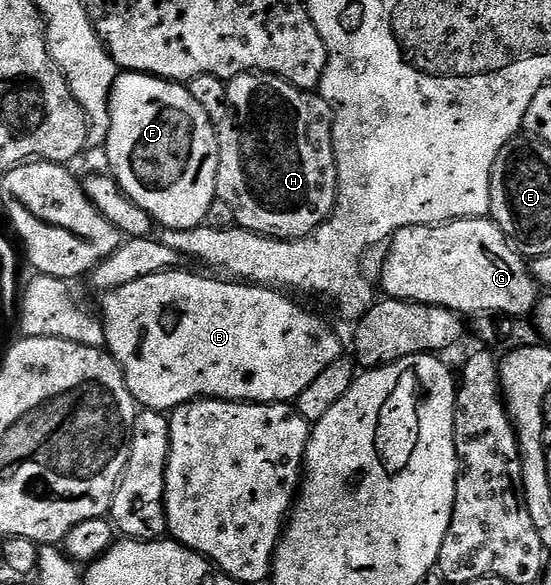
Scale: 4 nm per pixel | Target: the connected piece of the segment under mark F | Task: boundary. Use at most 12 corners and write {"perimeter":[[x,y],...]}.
{"perimeter":[[120,72],[111,177],[157,227],[217,201],[217,127],[187,85]]}

